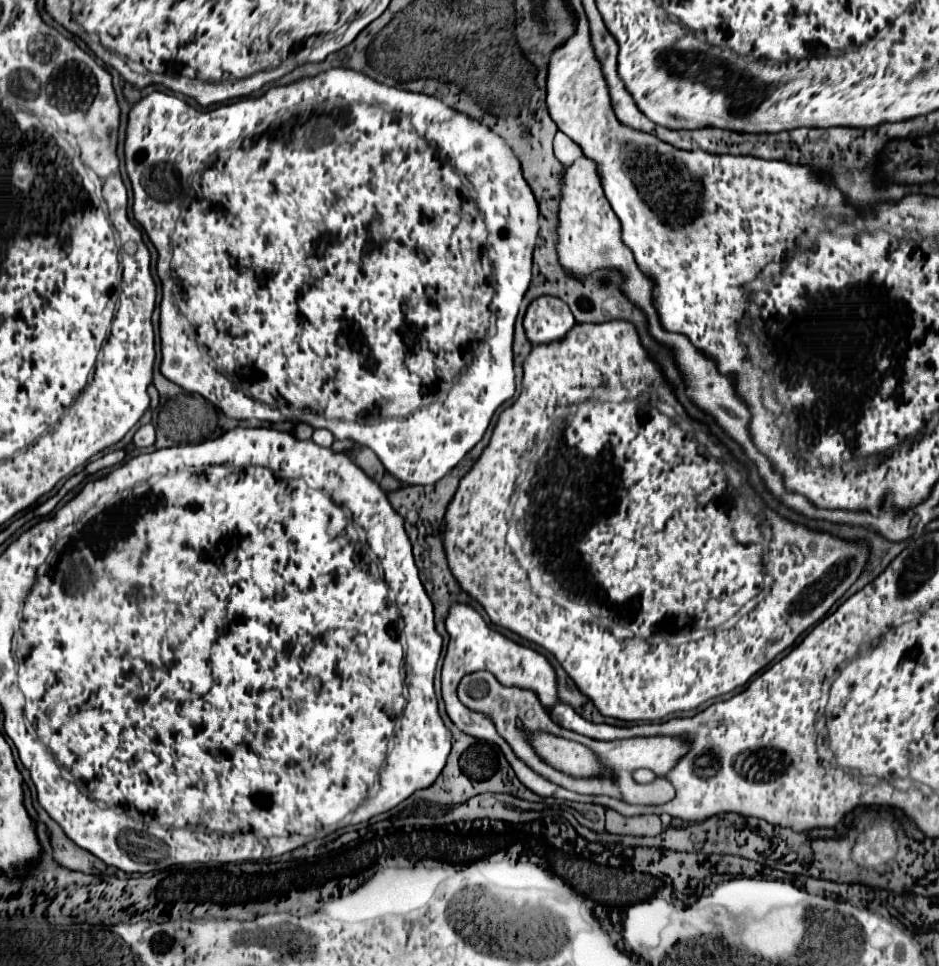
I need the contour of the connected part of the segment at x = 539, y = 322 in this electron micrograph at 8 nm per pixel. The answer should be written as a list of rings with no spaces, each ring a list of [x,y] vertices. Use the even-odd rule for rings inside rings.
[[[557,297],[535,299],[523,319],[525,335],[531,345],[549,345],[561,341],[575,325],[573,313]]]

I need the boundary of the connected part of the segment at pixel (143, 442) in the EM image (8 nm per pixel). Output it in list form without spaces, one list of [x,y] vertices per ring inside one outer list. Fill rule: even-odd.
[[[151,423],[139,427],[133,437],[133,443],[137,443],[137,447],[151,447],[155,443],[155,427]]]

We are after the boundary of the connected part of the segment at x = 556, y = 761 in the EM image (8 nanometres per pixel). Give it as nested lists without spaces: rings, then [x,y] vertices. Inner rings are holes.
[[[535,733],[531,737],[531,745],[535,745],[535,751],[547,763],[551,763],[559,771],[571,773],[573,777],[591,777],[601,773],[597,757],[581,743],[561,737],[551,737],[545,733]]]

